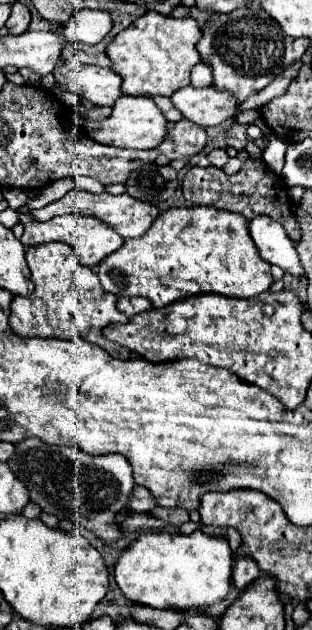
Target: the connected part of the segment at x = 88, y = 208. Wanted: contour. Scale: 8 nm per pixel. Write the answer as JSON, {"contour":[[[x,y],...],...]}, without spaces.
{"contour":[[[73,189],[69,191],[63,199],[59,201],[53,201],[41,209],[35,209],[31,211],[31,219],[35,221],[49,221],[57,215],[65,215],[65,213],[75,213],[75,215],[85,215],[85,217],[95,217],[103,223],[107,223],[109,227],[113,227],[121,237],[141,237],[153,223],[153,219],[159,215],[159,209],[151,203],[141,203],[137,199],[133,199],[131,195],[111,195],[111,193],[89,193],[89,191],[83,191],[83,189]]]}

